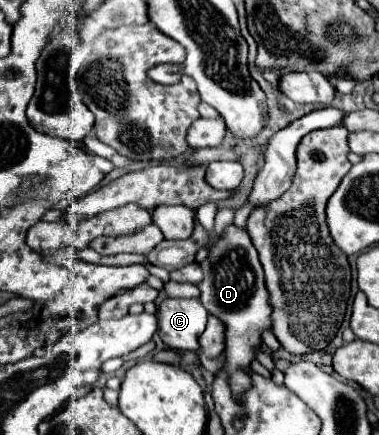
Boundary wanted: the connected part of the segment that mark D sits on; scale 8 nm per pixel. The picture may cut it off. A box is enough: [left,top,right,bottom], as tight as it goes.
[199,224,271,392]

